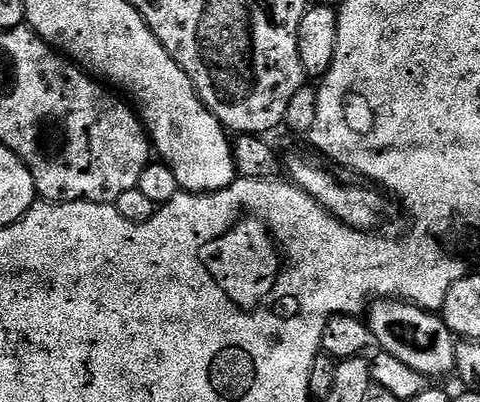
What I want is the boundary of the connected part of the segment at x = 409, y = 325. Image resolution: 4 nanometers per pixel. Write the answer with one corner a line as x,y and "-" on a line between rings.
394,298
375,299
366,310
365,323
382,352
408,364
423,377
434,379
454,372
457,338
436,312

